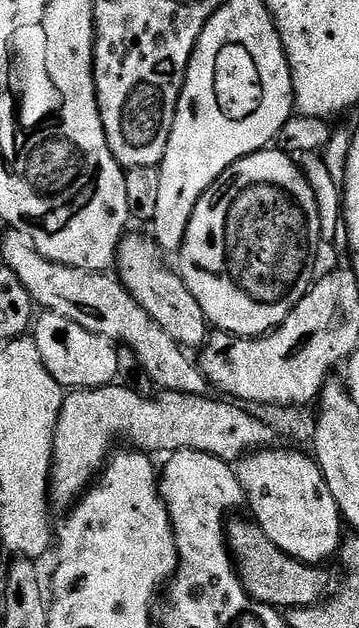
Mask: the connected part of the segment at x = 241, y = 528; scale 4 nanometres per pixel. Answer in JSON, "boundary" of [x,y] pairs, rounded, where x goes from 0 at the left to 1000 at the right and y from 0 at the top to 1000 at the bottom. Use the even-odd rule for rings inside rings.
{"boundary":[[[702,828],[643,836],[627,846],[630,866],[671,932],[708,959],[769,970],[864,968],[919,949],[930,936],[928,916],[905,906],[911,903],[844,898],[794,884],[741,858],[730,842]]]}

